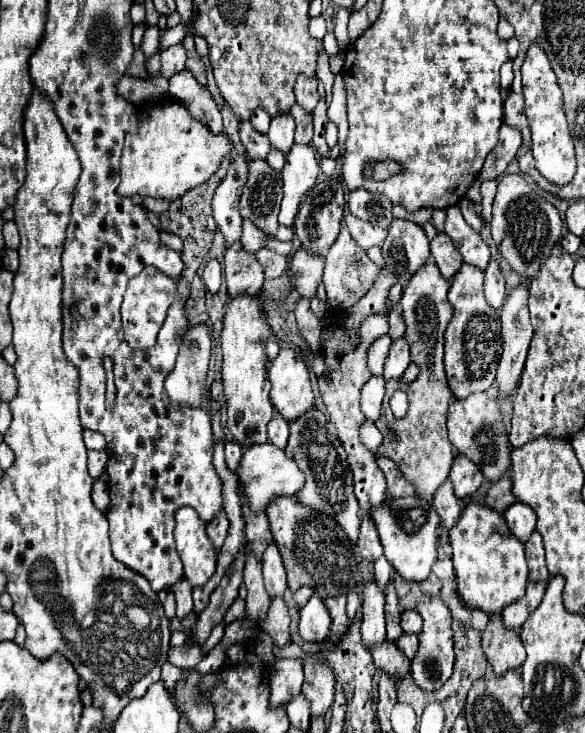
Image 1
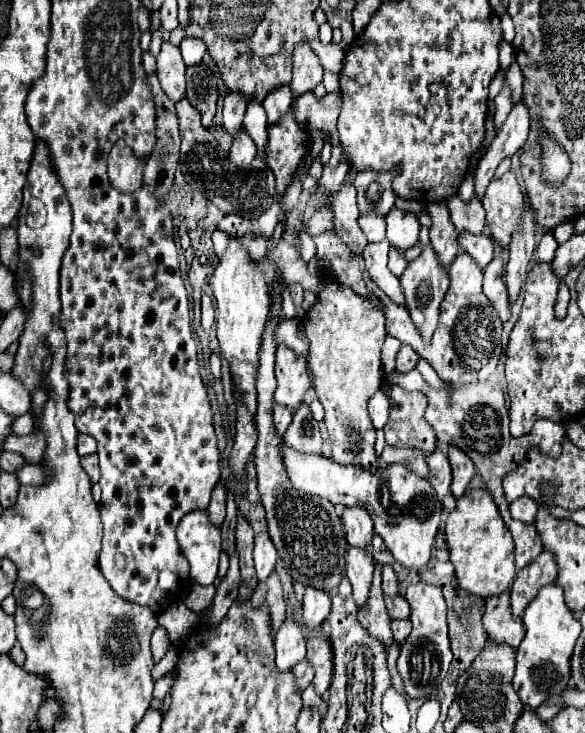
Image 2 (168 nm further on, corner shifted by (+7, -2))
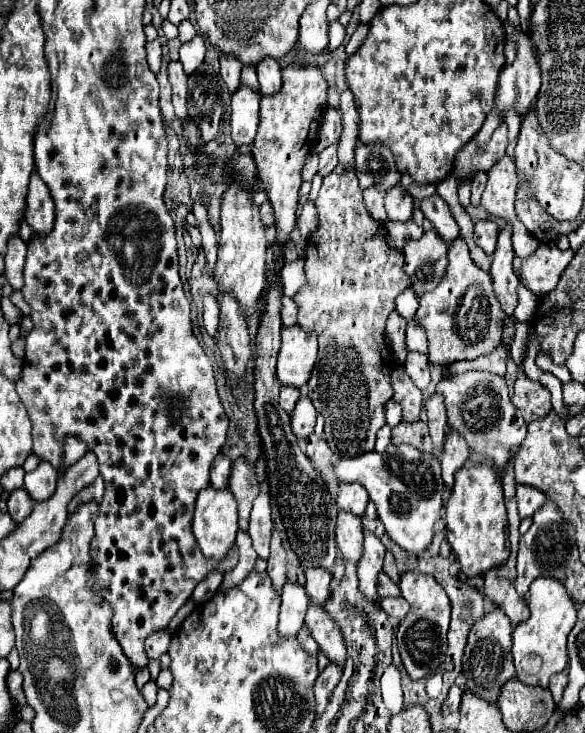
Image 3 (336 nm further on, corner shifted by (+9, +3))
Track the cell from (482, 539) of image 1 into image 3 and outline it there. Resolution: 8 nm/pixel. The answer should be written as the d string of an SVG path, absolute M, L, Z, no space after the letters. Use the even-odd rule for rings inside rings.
M476 463L464 465L460 471L456 471L452 495L446 503L446 539L466 577L482 575L508 559L510 547L506 531L506 505L502 483L492 465Z

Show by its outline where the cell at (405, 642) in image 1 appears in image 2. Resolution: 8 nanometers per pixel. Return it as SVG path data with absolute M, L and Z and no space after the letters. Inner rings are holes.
M392 620L392 634L394 634L394 640L398 644L402 644L408 638L410 630L412 630L410 620Z

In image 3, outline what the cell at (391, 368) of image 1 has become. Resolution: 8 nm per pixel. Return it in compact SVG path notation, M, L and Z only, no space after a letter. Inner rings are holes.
M408 353L404 371L410 375L410 379L424 391L430 383L430 363L428 357L422 353Z

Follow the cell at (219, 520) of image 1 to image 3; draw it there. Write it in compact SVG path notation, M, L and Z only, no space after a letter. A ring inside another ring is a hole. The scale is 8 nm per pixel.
M218 453L214 463L212 463L212 469L210 469L212 487L216 487L216 489L226 487L228 485L228 477L230 477L230 469L232 469L232 461L228 459L228 455Z

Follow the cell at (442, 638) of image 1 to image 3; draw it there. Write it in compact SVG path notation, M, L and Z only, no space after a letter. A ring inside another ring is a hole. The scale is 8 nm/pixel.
M406 571L400 577L402 597L410 603L408 615L398 625L398 647L402 663L410 675L410 679L422 679L438 671L446 653L446 633L450 623L450 599L440 583L432 575L424 575L418 571Z

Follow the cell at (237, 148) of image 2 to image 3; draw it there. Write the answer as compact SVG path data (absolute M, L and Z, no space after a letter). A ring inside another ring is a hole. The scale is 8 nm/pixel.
M240 83L240 91L232 95L230 127L232 127L232 139L238 147L252 145L254 141L258 129L258 103L260 93L244 83Z

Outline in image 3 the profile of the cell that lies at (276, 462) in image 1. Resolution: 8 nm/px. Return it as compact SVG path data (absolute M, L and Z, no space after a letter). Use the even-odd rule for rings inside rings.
M390 443L384 453L364 453L360 457L352 459L340 459L336 465L336 475L340 483L360 483L366 487L370 493L370 499L378 507L378 517L386 527L386 533L392 541L396 541L404 551L408 553L420 553L424 551L434 535L434 523L440 519L440 509L442 509L442 491L444 491L444 481L440 477L440 461L428 453L422 455L422 451L416 451L416 447L408 445L394 445Z

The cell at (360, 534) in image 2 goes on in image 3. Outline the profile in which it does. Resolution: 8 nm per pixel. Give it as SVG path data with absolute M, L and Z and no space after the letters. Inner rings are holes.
M340 483L336 503L340 509L362 517L368 503L368 491L360 487L360 483Z

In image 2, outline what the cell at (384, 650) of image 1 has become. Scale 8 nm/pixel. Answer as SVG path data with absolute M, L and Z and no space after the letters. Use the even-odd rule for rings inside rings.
M376 564L374 582L372 582L372 588L370 588L370 598L368 598L368 604L362 608L362 612L358 612L358 622L362 624L362 628L366 628L366 632L370 632L370 636L374 636L384 646L390 646L390 644L394 644L392 630L390 630L392 620L390 620L390 616L386 612L384 598L382 598L380 568L382 566Z

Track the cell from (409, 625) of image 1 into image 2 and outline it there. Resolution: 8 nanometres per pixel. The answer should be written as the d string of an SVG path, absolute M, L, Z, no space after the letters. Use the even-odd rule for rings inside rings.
M388 596L384 598L386 600L386 608L388 608L388 614L392 620L408 620L410 618L410 606L406 602L406 598L402 596Z

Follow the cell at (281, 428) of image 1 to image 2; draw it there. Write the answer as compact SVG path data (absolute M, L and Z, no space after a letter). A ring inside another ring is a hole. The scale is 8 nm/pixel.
M274 406L272 414L274 414L274 428L282 436L286 432L286 428L290 426L290 422L292 422L292 410L288 410L284 406Z

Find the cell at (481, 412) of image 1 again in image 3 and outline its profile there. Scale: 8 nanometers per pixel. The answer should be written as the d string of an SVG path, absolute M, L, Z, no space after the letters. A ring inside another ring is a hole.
M468 371L444 377L436 385L436 393L444 395L448 411L448 427L456 429L476 453L488 457L502 471L506 461L518 451L524 439L524 419L510 401L506 381L488 371Z

